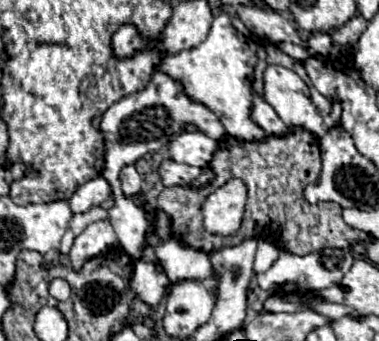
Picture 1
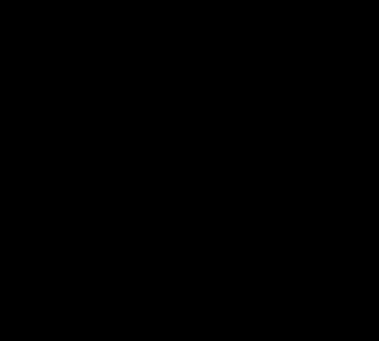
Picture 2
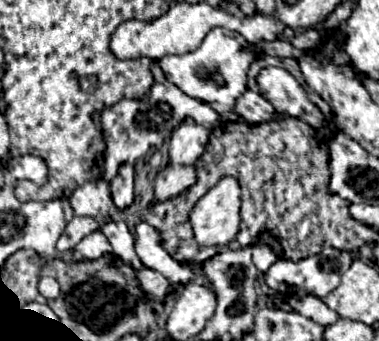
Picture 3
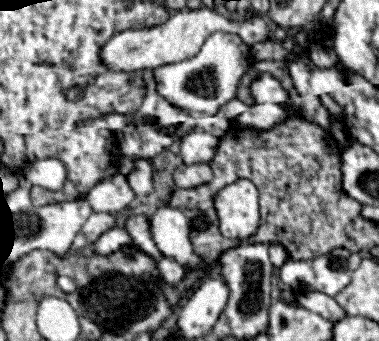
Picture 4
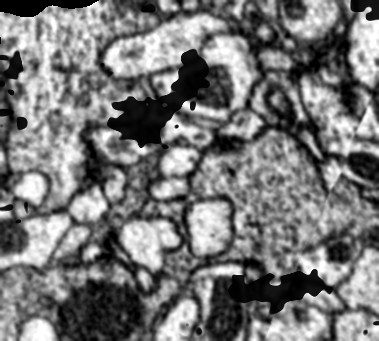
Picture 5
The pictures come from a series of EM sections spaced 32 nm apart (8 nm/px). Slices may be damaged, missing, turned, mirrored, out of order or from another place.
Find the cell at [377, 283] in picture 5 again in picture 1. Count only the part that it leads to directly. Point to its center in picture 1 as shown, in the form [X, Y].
[369, 290]

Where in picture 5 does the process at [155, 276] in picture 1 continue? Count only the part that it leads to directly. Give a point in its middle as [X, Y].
[147, 281]

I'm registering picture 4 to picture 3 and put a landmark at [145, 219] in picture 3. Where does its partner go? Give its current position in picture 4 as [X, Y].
[169, 205]

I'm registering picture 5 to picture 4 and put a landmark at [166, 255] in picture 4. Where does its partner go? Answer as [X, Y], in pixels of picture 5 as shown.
[141, 268]

